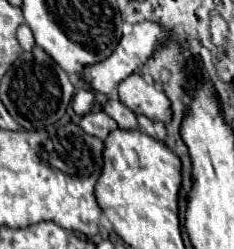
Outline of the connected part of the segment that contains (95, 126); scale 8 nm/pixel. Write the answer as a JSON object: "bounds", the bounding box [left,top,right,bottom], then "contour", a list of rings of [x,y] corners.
{"bounds":[79,110,119,140],"contour":[[[95,110],[95,112],[85,114],[85,116],[81,118],[79,126],[83,126],[83,130],[87,130],[87,134],[95,134],[95,136],[99,136],[99,138],[103,138],[103,140],[105,140],[113,130],[119,128],[117,122],[115,122],[111,116],[107,116],[103,110]]]}

